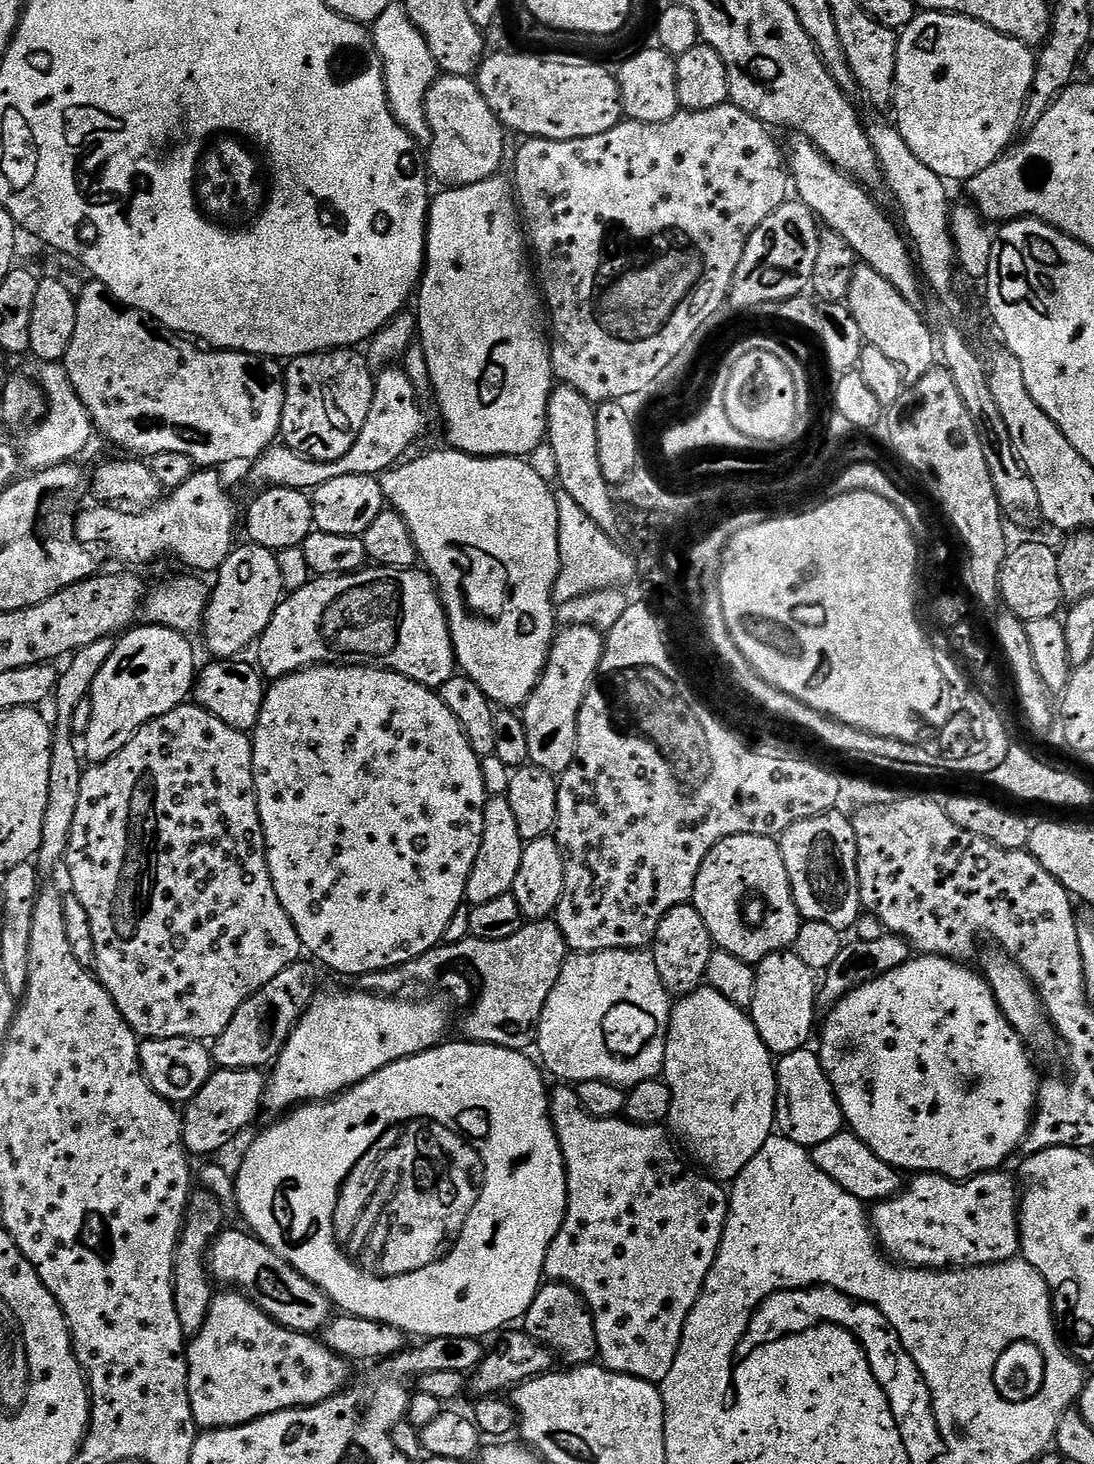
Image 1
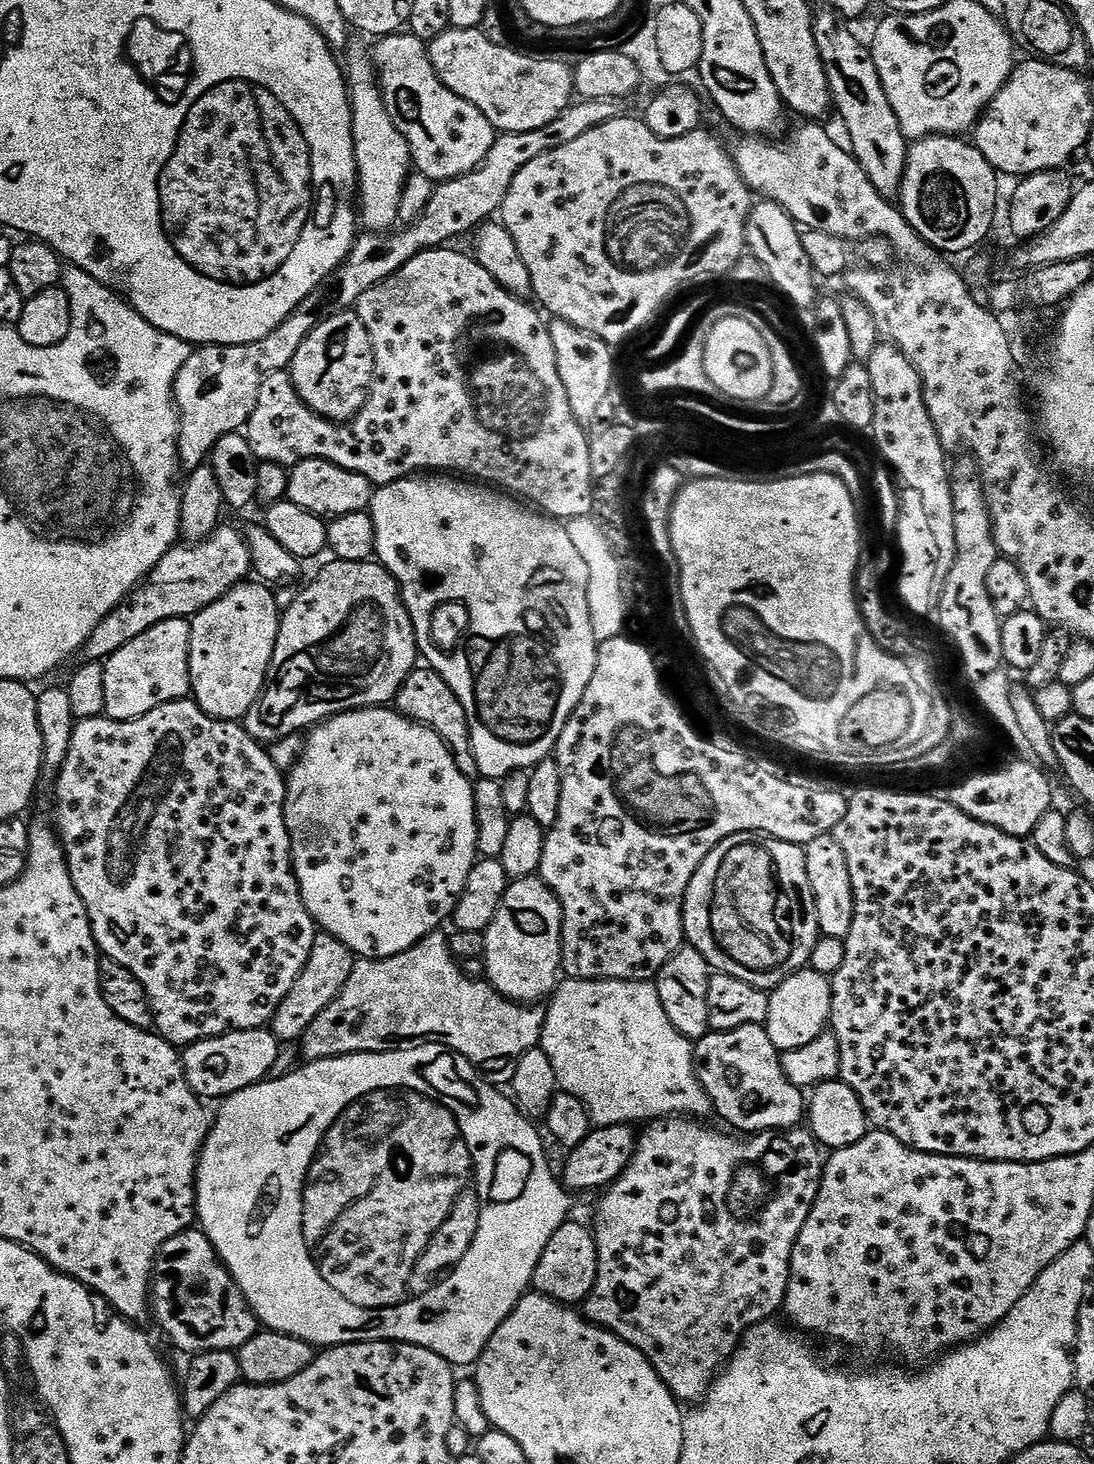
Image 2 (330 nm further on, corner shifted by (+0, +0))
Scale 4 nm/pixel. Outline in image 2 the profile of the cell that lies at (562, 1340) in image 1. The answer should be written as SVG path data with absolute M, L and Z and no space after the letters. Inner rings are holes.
M564 1223L546 1242L546 1250L542 1250L542 1258L532 1275L531 1287L541 1296L557 1300L559 1304L569 1306L583 1305L590 1294L598 1275L598 1252L596 1238L591 1227L584 1224Z

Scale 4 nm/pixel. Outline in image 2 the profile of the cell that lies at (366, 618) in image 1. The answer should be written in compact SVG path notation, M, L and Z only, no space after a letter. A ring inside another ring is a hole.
M335 558L329 561L308 585L299 589L294 604L282 612L264 694L244 715L244 729L265 746L311 730L332 716L351 712L353 708L391 705L402 682L406 682L408 675L418 667L416 631L404 599L400 597L399 582L379 562L346 562Z

